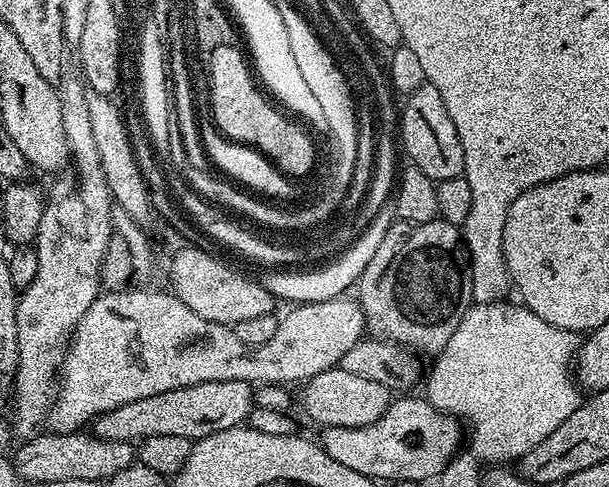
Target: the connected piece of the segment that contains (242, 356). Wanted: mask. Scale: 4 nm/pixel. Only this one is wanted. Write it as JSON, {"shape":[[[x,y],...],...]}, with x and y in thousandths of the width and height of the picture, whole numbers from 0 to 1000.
{"shape":[[[209,591],[184,602],[171,600],[154,616],[154,624],[148,624],[148,632],[141,632],[135,657],[128,657],[125,676],[118,682],[118,692],[102,733],[102,749],[95,762],[92,823],[87,825],[76,860],[76,875],[80,885],[95,891],[123,891],[136,885],[163,850],[177,850],[187,838],[200,838],[200,830],[220,830],[220,821],[240,821],[240,813],[259,813],[259,805],[279,805],[286,797],[305,797],[319,789],[363,784],[365,780],[397,780],[409,789],[461,789],[460,784],[498,789],[506,778],[522,772],[522,764],[535,764],[557,754],[562,731],[568,731],[568,723],[575,723],[575,715],[581,715],[581,706],[588,706],[591,696],[599,692],[601,686],[598,643],[589,618],[578,614],[576,620],[575,610],[560,608],[525,622],[481,626],[478,632],[470,634],[473,639],[468,645],[463,645],[447,696],[437,698],[437,706],[412,710],[411,706],[397,706],[397,698],[391,698],[383,671],[366,669],[351,657],[332,657],[332,649],[325,649],[325,641],[319,641],[314,632],[305,632],[305,624],[299,624],[296,612],[274,593],[269,595],[220,595],[220,591]]]}

